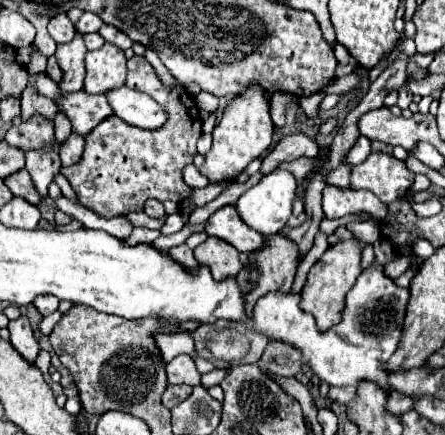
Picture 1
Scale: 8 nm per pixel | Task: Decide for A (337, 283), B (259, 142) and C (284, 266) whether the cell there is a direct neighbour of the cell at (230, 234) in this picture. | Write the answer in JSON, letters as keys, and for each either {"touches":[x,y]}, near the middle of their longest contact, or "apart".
{"A":"apart","B":"apart","C":{"touches":[255,249]}}

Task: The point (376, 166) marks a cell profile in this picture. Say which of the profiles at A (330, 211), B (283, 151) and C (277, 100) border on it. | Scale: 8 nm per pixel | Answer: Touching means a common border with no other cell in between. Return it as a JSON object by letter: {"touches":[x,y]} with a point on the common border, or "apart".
{"A":{"touches":[370,191]},"B":"apart","C":"apart"}

